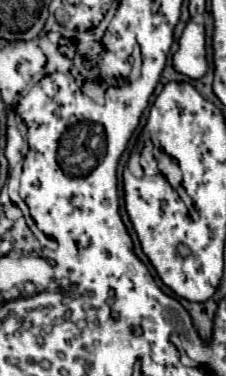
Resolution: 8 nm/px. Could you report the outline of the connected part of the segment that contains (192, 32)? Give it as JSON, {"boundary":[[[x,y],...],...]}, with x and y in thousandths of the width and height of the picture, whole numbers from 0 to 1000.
{"boundary":[[[836,53],[801,101],[792,133],[765,144],[774,191],[827,202],[836,213],[881,213],[916,191],[907,154],[907,74],[863,53]]]}

